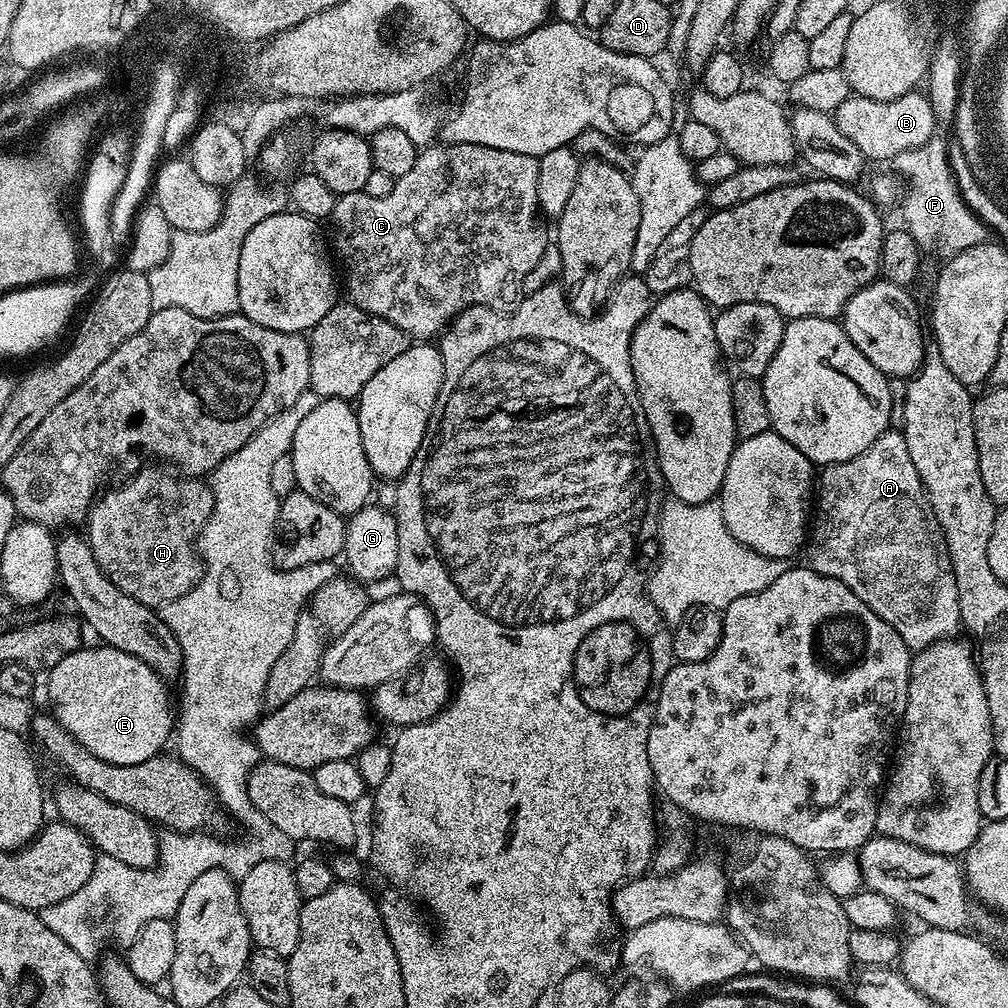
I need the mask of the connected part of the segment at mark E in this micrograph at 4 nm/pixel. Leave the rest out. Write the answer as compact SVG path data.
M82 646L77 652L66 654L66 658L62 658L62 662L58 662L58 666L49 668L46 673L48 679L48 700L52 703L50 708L51 715L63 726L70 735L77 740L82 746L86 746L86 750L90 750L90 754L94 754L98 758L102 758L102 762L114 762L118 766L138 766L138 762L146 762L150 758L161 755L165 751L164 743L171 741L174 736L174 700L168 697L169 685L162 677L150 666L146 666L146 662L142 662L138 658L134 658L134 654L126 654L117 648L107 646L95 646L96 648L88 648Z

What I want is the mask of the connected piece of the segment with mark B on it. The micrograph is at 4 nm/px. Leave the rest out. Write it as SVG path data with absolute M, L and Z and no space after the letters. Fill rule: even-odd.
M920 90L910 91L893 100L875 100L850 94L836 108L834 119L838 130L842 130L842 134L846 134L846 138L850 138L854 146L858 146L858 150L862 150L864 159L868 162L895 161L898 154L902 154L907 148L922 146L937 131L936 112Z

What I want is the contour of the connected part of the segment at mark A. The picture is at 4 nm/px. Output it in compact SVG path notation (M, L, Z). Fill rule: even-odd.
M886 431L870 442L862 454L819 469L814 484L814 511L806 536L807 552L807 567L850 586L882 622L895 630L909 650L929 648L934 642L955 637L961 631L958 586L954 582L946 538L922 486L922 478L914 470L903 431Z

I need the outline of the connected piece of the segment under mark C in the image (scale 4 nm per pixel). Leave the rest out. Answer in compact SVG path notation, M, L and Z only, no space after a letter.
M442 144L428 146L417 155L414 166L406 170L406 174L396 177L394 190L386 194L386 198L370 198L364 191L346 194L337 199L332 208L330 223L332 223L332 244L344 263L344 280L348 283L347 299L357 304L362 310L374 314L378 318L386 318L398 330L402 330L417 341L424 342L437 334L443 333L446 325L453 320L458 313L467 308L473 308L481 304L487 308L508 310L521 299L524 279L534 266L538 266L538 258L546 250L550 243L550 236L536 225L538 217L538 170L540 161L537 157L526 154L510 154L510 150L494 150L483 148L477 144Z

